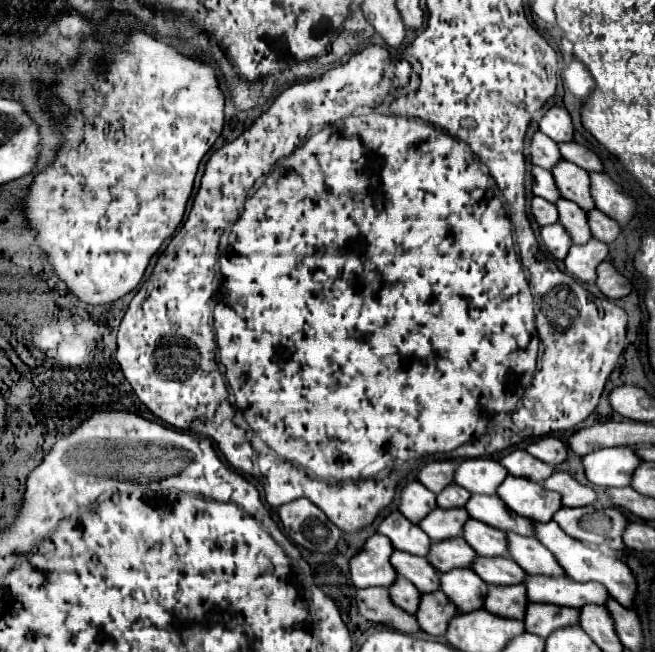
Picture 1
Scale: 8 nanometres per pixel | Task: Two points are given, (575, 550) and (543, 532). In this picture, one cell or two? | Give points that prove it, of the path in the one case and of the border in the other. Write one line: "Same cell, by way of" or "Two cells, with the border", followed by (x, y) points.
Same cell, by way of (557, 544)

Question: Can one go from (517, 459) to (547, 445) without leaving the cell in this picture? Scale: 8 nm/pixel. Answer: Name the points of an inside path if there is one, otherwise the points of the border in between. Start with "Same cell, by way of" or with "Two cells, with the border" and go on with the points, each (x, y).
Two cells, with the border (524, 446), (525, 451), (529, 455), (555, 467)

